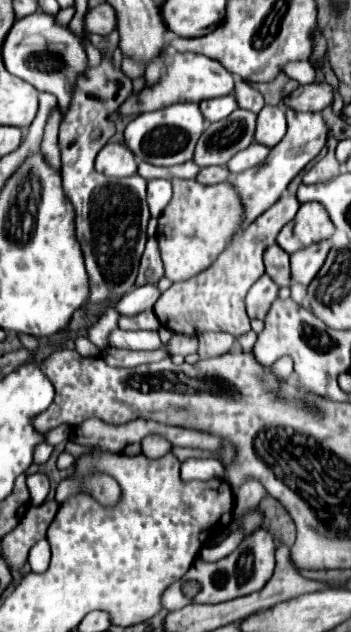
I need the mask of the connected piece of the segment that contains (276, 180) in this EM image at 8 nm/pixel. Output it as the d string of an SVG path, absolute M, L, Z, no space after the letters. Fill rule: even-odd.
M286 110L286 118L288 118L288 130L286 130L284 138L280 140L280 144L276 144L270 150L264 164L240 172L234 180L238 192L244 200L246 222L256 220L268 206L272 206L282 196L282 192L288 188L292 178L298 176L306 168L306 164L312 162L320 154L320 150L326 146L328 126L326 126L322 114L300 114L300 112L296 114L292 110Z

